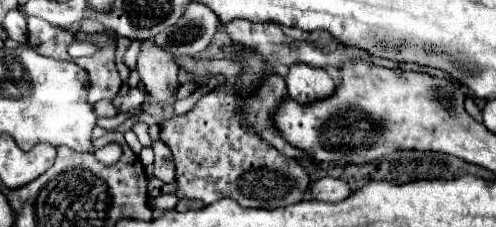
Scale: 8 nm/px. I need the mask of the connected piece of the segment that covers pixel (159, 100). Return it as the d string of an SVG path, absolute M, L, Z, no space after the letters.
M150 40L142 42L136 70L146 86L146 92L160 106L166 106L174 100L174 90L178 86L178 66L170 58L172 56L166 54L166 50L150 44Z

